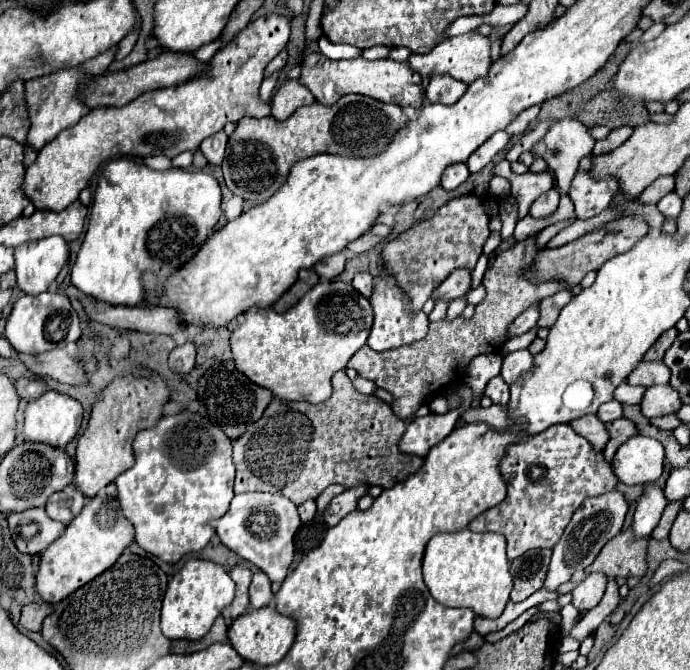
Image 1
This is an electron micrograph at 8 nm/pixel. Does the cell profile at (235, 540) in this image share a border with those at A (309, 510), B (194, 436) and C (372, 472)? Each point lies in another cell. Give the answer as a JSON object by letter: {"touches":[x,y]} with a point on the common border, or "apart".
{"A":{"touches":[298,514]},"B":{"touches":[221,516]},"C":{"touches":[270,493]}}

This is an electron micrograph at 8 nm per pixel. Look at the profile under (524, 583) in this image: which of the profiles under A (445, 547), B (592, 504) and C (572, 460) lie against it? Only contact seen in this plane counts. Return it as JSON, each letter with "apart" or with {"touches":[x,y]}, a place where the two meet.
{"A":{"touches":[511,579]},"B":{"touches":[547,567]},"C":{"touches":[530,549]}}

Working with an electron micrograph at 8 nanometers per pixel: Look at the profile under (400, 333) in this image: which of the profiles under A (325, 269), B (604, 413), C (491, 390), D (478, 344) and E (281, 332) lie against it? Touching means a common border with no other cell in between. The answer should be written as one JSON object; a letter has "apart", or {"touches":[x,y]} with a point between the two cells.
{"A":"apart","B":"apart","C":"apart","D":{"touches":[400,345]},"E":{"touches":[372,321]}}

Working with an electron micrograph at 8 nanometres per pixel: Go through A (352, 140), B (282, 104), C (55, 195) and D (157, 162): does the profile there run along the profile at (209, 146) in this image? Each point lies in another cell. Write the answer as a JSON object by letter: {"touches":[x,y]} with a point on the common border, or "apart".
{"A":{"touches":[224,151]},"B":"apart","C":{"touches":[208,137]},"D":"apart"}

